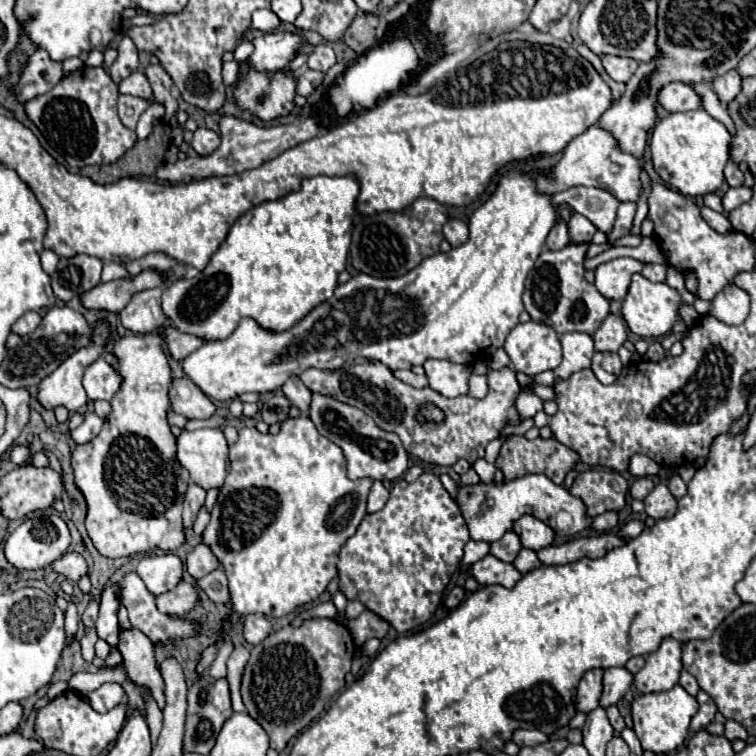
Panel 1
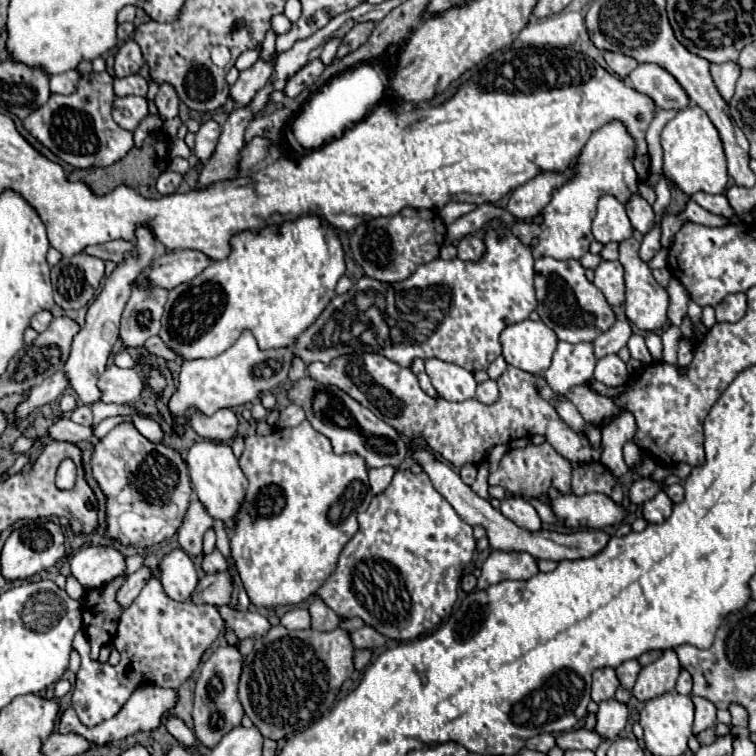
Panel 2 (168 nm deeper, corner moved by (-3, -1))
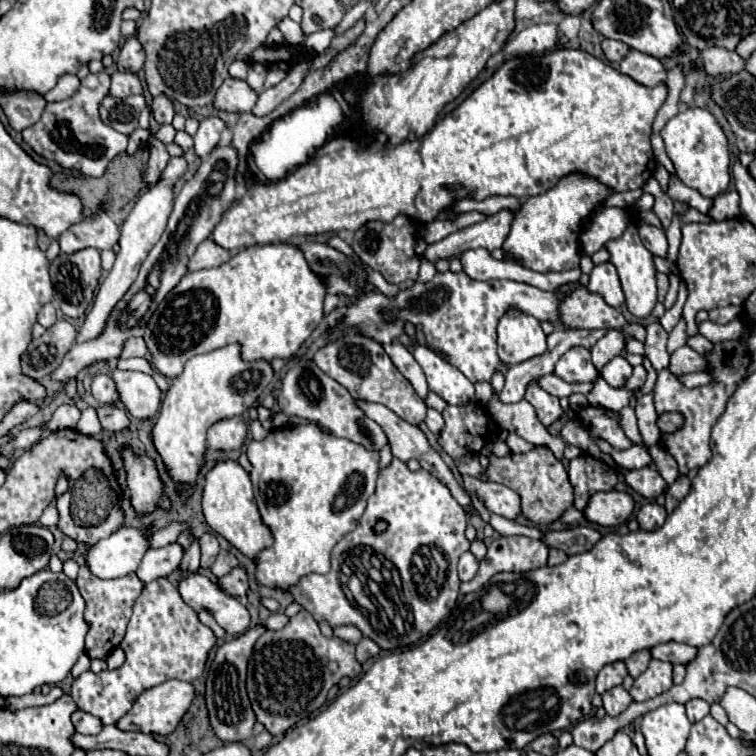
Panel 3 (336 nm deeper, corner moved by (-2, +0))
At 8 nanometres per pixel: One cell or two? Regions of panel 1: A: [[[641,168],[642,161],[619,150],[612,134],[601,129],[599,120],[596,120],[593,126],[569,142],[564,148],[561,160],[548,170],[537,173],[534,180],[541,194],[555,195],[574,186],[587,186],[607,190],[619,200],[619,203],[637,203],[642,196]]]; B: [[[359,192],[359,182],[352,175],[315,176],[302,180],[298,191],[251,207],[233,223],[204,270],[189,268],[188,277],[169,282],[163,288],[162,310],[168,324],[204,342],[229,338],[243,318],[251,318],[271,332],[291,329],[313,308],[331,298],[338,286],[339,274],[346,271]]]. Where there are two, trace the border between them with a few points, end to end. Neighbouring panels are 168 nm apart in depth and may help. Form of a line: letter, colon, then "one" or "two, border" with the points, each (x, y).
A: one
B: one

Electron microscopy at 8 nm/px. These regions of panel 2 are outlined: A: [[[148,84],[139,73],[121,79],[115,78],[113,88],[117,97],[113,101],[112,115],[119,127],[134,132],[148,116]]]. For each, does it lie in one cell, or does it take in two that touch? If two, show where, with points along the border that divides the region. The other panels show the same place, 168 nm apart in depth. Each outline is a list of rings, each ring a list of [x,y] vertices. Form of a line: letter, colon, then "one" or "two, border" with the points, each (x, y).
A: two, border (117, 96), (133, 94), (145, 97)

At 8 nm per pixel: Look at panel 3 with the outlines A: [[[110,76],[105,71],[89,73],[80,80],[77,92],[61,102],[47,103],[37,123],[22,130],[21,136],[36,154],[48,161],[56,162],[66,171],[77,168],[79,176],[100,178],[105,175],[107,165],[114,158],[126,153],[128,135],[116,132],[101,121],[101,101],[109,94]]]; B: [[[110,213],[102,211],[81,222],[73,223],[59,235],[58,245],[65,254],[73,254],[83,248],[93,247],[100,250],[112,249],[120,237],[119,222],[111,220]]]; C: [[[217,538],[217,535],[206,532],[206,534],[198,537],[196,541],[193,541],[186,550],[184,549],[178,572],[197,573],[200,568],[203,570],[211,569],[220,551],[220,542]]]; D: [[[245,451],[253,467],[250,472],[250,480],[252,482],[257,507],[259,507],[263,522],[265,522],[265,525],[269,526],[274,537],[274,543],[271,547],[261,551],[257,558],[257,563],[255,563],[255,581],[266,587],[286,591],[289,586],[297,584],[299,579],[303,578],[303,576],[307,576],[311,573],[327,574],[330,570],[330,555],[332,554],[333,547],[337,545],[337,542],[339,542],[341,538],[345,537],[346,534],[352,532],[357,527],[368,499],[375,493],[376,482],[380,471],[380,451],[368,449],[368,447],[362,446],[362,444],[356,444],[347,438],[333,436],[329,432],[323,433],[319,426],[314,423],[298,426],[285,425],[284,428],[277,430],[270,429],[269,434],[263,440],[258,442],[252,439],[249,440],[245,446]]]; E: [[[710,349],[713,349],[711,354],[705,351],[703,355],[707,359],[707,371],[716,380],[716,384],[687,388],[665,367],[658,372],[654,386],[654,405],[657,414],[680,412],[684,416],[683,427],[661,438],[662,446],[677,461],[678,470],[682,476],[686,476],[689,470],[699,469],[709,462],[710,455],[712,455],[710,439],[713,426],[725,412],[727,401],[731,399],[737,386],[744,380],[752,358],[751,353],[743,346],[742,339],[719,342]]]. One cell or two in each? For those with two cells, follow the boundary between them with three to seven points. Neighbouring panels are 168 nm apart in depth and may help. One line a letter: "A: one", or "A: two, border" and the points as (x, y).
A: one
B: one
C: two, border (197, 540), (199, 554), (200, 567)
D: one
E: one

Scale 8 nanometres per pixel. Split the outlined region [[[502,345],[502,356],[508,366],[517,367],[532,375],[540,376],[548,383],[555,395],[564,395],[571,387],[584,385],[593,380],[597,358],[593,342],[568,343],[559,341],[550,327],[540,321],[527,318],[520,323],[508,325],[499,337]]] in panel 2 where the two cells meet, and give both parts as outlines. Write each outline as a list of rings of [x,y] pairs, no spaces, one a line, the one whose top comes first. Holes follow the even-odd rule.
[[[532,318],[508,325],[499,337],[499,343],[501,343],[503,349],[501,354],[508,366],[517,367],[517,369],[522,369],[522,371],[534,376],[540,376],[550,367],[558,342],[558,336],[550,327],[542,323],[542,320],[533,321]]]
[[[559,341],[552,356],[552,364],[543,373],[543,379],[555,395],[564,395],[571,387],[593,380],[597,358],[593,342],[568,343]]]

